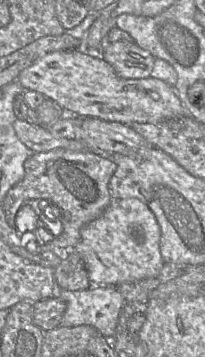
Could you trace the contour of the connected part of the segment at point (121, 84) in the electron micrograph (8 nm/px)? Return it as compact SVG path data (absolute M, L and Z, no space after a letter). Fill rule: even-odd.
M83 50L48 53L28 68L22 70L17 81L24 90L40 92L46 98L57 102L66 111L67 115L96 117L124 125L134 122L157 123L188 116L173 86L151 76L143 79L120 78L116 75L112 66L103 60L98 53Z

